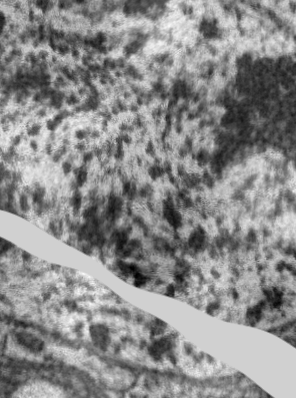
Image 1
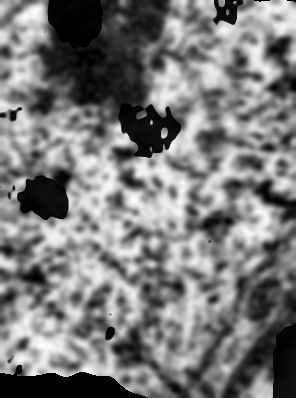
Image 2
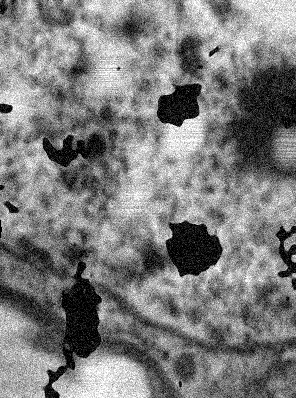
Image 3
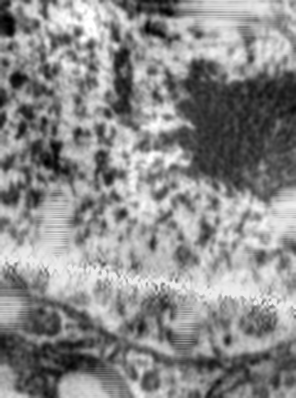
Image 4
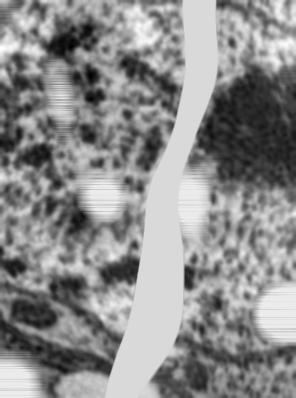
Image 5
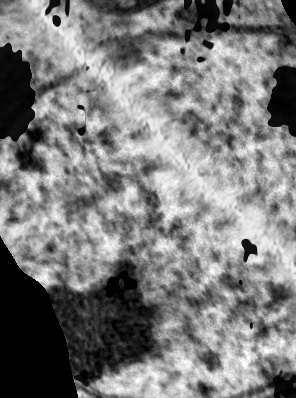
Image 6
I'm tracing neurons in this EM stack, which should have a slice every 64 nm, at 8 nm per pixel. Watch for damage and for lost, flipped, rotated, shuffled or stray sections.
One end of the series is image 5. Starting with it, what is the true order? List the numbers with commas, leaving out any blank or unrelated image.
5, 3, 4, 2, 6, 1

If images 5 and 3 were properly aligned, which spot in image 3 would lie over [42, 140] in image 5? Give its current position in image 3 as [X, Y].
[94, 130]

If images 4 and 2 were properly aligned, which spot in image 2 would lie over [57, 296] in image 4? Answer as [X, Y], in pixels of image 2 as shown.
[238, 280]

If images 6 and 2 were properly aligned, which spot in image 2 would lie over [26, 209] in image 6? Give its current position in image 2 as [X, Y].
[244, 53]

